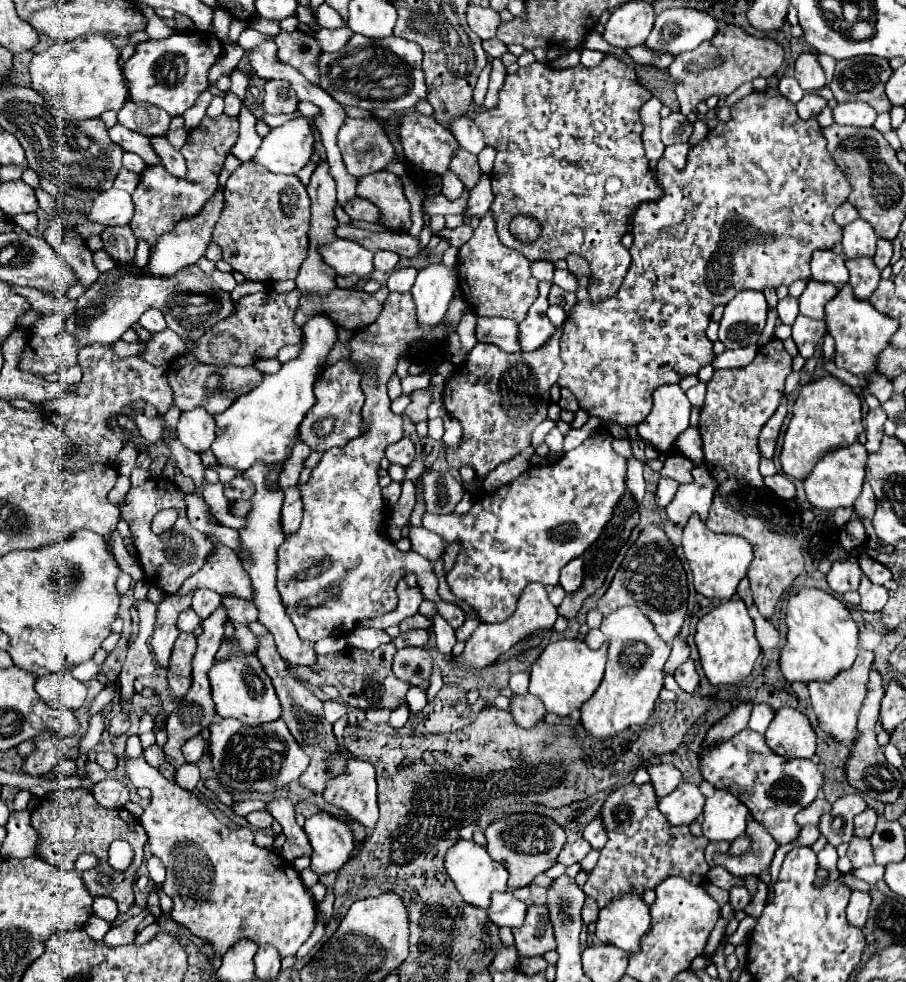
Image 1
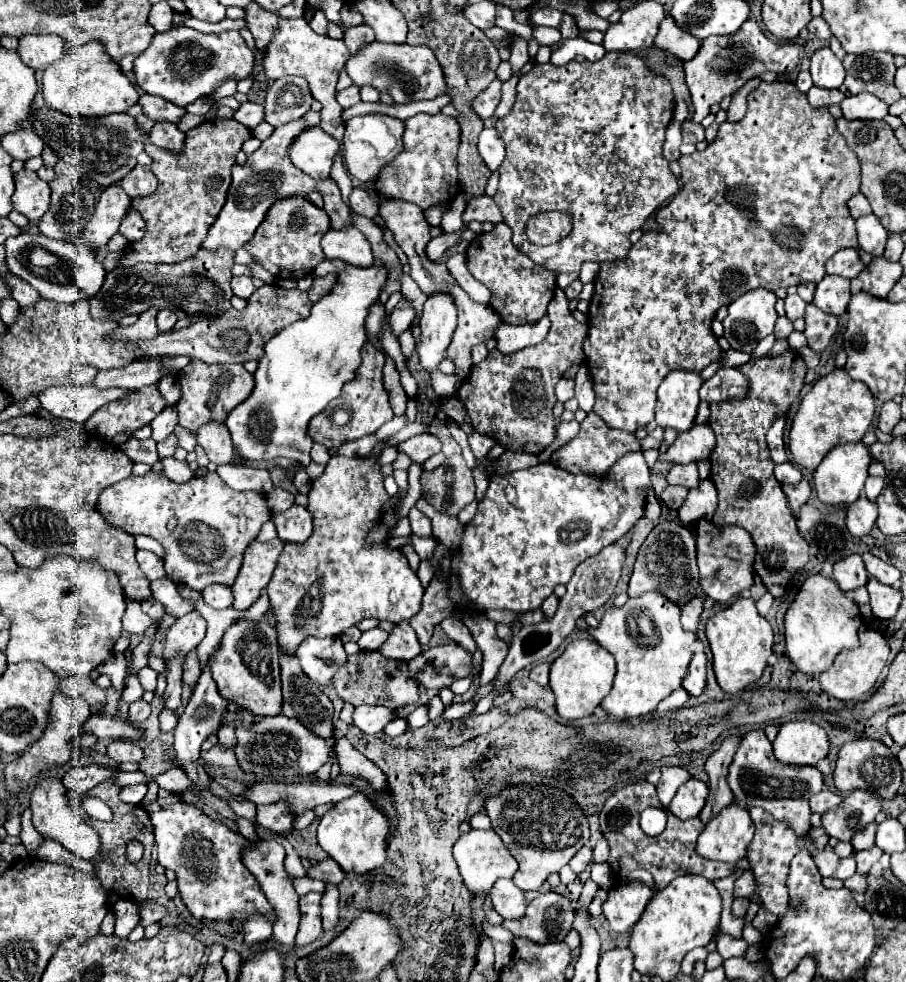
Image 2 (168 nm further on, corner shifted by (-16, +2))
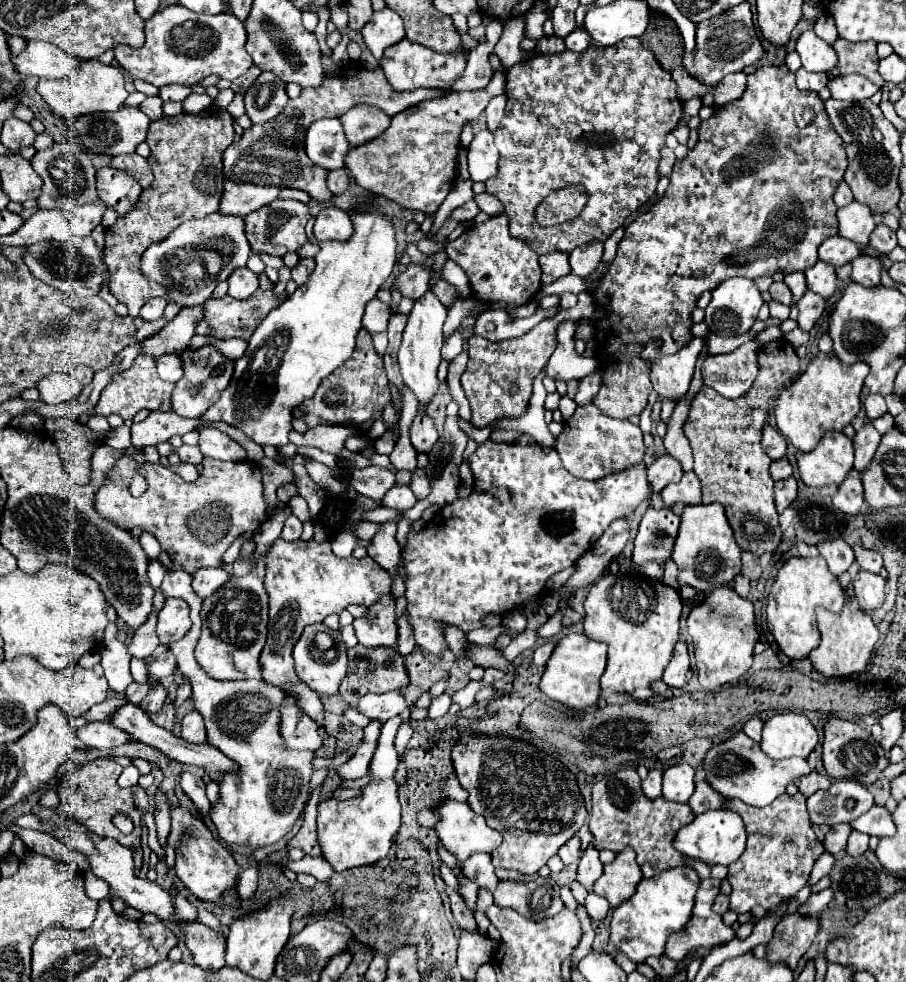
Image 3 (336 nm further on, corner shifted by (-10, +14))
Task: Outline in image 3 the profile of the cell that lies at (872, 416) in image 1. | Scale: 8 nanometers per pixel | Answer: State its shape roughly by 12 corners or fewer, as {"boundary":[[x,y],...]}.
{"boundary":[[866,395],[866,415],[878,419],[886,413],[882,395]]}

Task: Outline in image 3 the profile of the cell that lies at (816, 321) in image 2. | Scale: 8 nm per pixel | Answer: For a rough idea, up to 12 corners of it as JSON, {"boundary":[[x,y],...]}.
{"boundary":[[806,291],[796,303],[798,325],[808,333],[824,313],[826,301]]}

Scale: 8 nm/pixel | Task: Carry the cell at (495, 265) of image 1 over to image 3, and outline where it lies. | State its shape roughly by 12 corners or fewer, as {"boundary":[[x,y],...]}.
{"boundary":[[494,215],[448,243],[474,297],[530,303],[538,255]]}

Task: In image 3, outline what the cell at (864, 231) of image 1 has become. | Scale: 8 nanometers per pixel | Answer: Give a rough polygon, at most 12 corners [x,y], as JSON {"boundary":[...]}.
{"boundary":[[854,201],[838,209],[838,235],[864,247],[876,223]]}

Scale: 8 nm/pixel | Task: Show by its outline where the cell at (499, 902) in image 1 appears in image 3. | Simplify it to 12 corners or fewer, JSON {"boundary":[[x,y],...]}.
{"boundary":[[486,853],[462,863],[464,875],[480,889],[494,891],[498,875]]}

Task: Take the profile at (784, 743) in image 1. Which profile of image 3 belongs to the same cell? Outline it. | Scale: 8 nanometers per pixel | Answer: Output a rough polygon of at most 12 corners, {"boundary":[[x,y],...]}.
{"boundary":[[802,713],[764,723],[762,751],[772,759],[808,757],[818,731]]}

